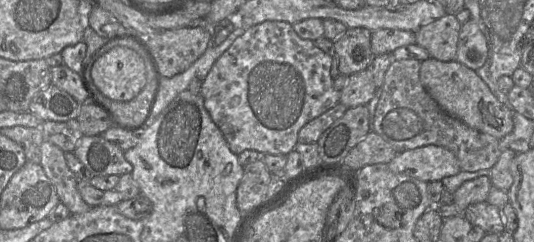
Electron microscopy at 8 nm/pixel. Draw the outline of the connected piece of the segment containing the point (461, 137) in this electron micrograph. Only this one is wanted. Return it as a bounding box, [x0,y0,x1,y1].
[372,59,501,171]

